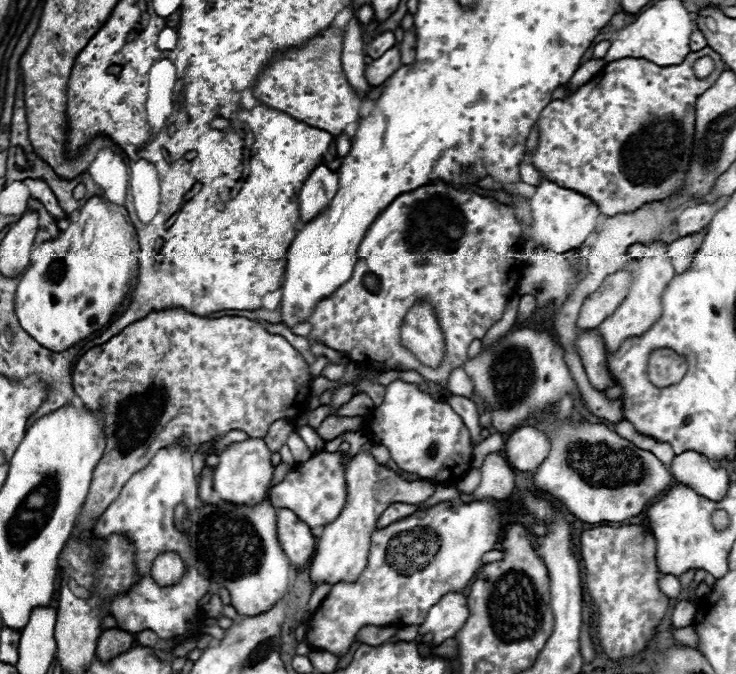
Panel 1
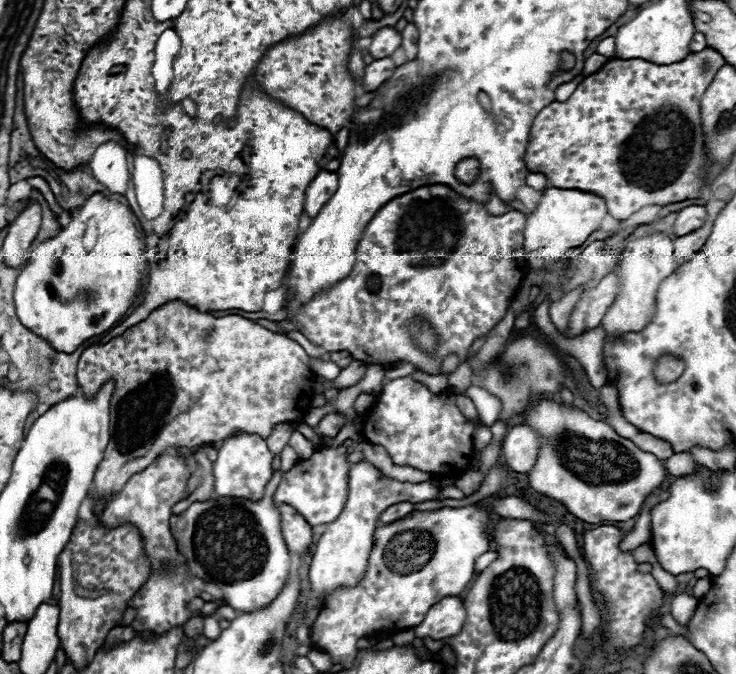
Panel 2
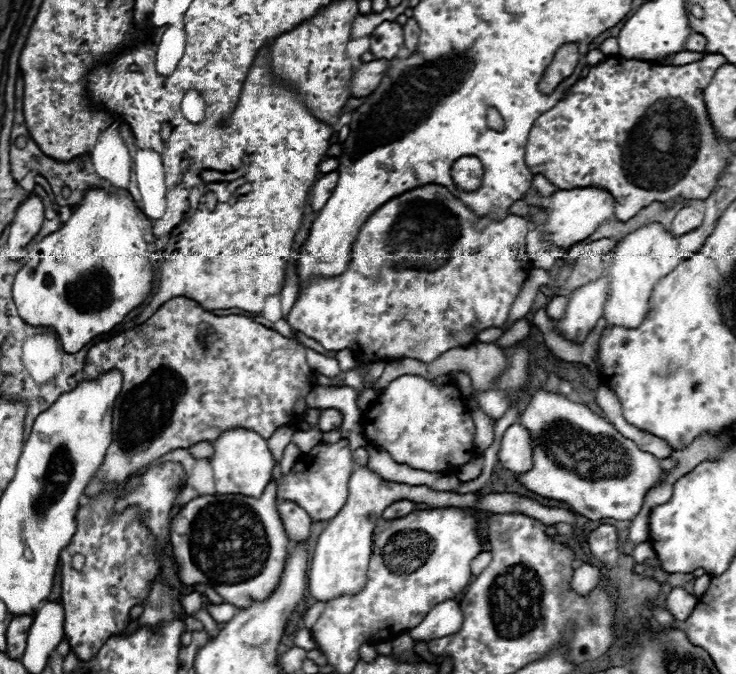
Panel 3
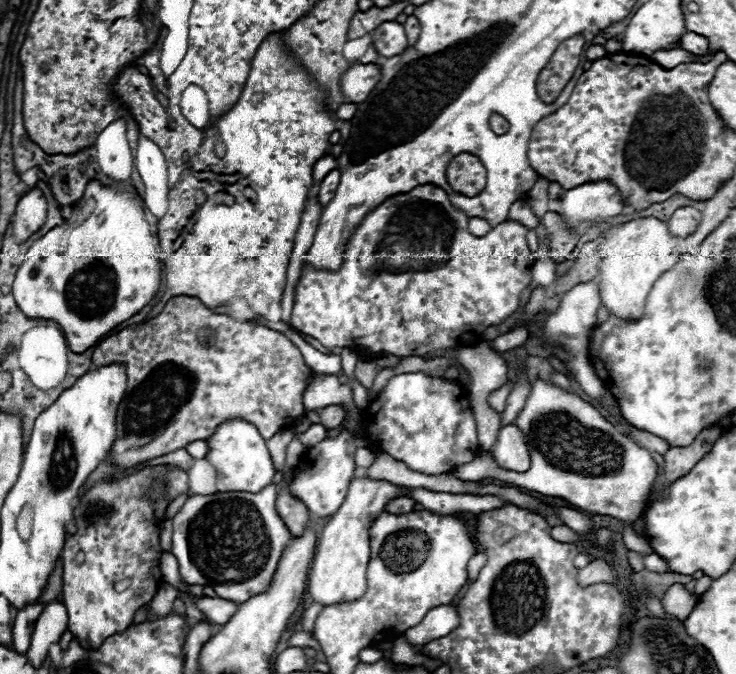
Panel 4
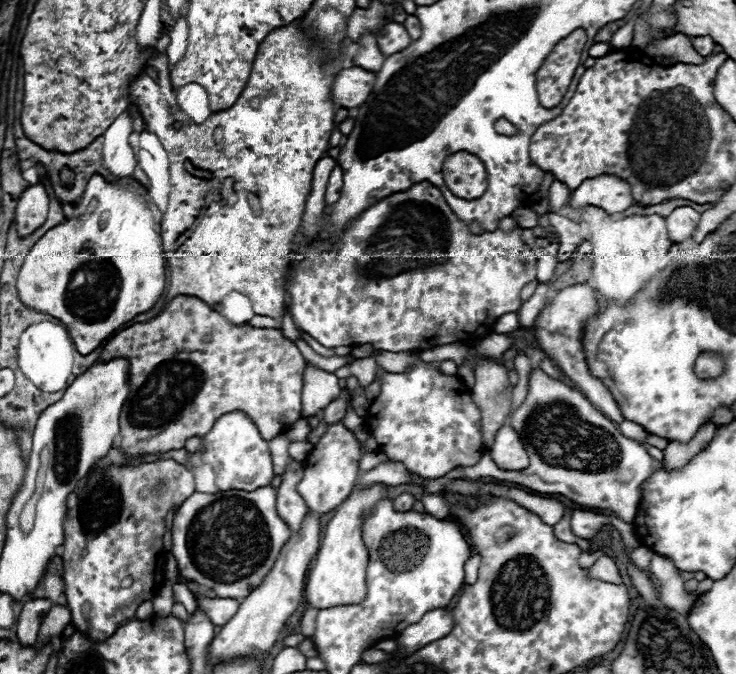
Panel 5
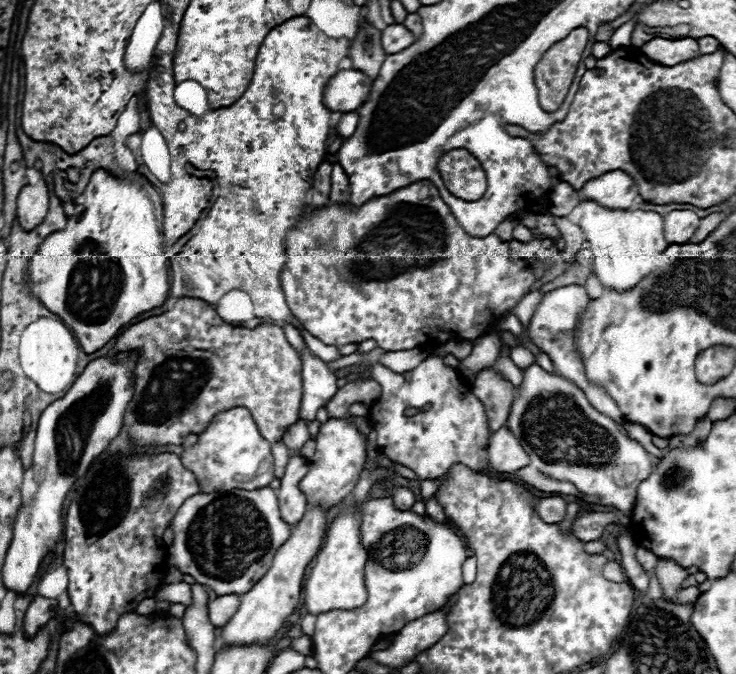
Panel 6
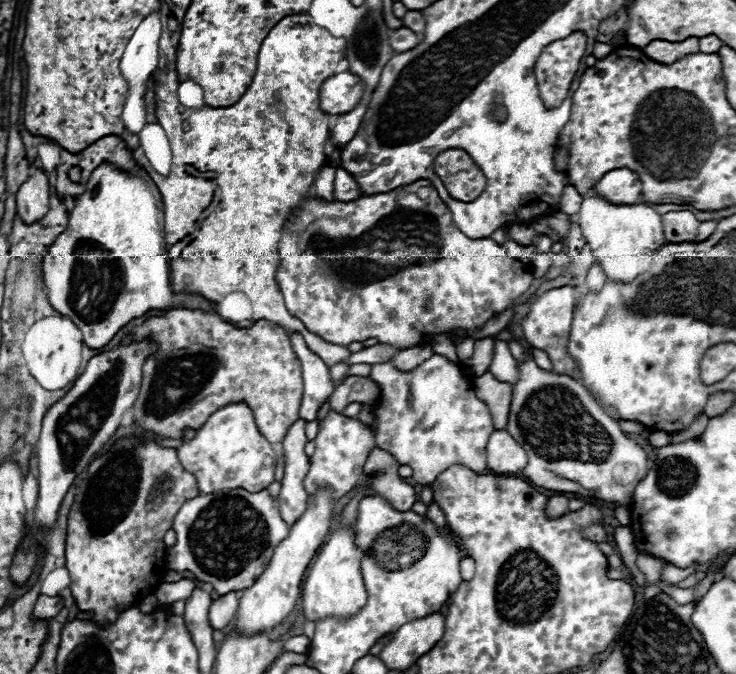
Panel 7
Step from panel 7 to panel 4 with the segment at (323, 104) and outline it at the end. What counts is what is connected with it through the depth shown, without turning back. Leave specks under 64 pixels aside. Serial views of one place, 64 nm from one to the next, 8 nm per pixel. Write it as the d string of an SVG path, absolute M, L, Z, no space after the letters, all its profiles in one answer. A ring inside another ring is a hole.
M352 64L340 78L340 90L344 102L360 104L368 98L380 80L380 68L374 64Z

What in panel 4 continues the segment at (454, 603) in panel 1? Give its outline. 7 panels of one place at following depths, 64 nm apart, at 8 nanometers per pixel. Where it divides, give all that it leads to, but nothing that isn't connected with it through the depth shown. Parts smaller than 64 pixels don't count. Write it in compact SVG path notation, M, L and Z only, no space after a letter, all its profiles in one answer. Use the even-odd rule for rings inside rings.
M446 604L446 606L436 606L432 608L420 624L408 628L404 632L408 644L412 646L424 646L440 636L446 636L448 632L452 632L456 626L460 624L458 620L458 612L456 612L456 606L452 604Z

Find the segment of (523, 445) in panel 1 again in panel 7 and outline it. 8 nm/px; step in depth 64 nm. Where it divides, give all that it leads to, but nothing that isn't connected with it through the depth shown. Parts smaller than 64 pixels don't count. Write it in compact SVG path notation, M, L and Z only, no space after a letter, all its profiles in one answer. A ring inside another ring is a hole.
M492 432L486 444L486 466L496 474L516 474L526 468L528 456L524 448L506 432Z

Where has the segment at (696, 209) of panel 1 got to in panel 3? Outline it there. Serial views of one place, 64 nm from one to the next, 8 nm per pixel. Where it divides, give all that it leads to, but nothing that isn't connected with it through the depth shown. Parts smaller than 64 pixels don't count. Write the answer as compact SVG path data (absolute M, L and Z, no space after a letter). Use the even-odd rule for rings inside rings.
M686 206L686 208L678 210L678 214L674 216L672 226L670 226L670 232L672 232L674 236L684 236L684 232L696 230L696 228L702 224L702 218L704 218L702 212Z

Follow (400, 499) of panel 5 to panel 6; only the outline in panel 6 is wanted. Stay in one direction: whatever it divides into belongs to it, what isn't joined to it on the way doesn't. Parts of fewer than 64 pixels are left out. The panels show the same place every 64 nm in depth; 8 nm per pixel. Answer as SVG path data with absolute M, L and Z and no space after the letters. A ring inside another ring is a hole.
M398 486L398 488L392 488L392 502L398 510L410 510L412 504L416 502L414 500L414 494L410 488L404 488L404 486Z

